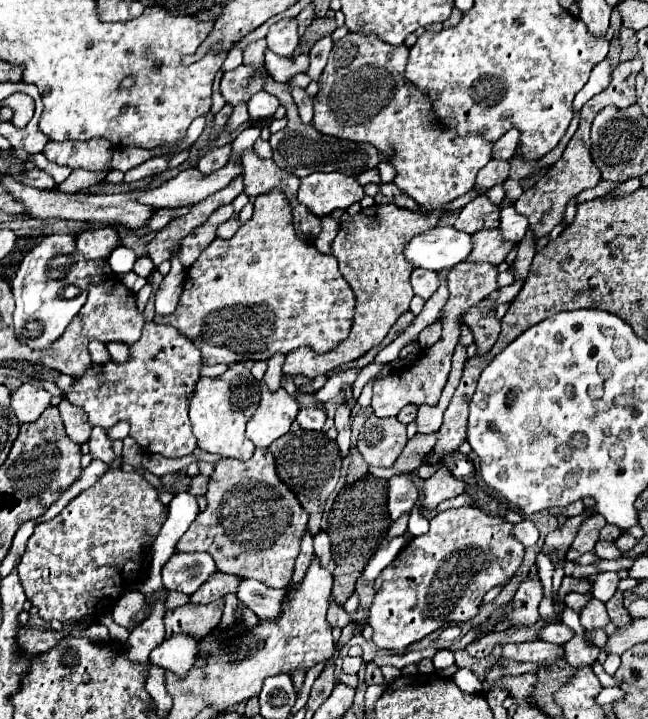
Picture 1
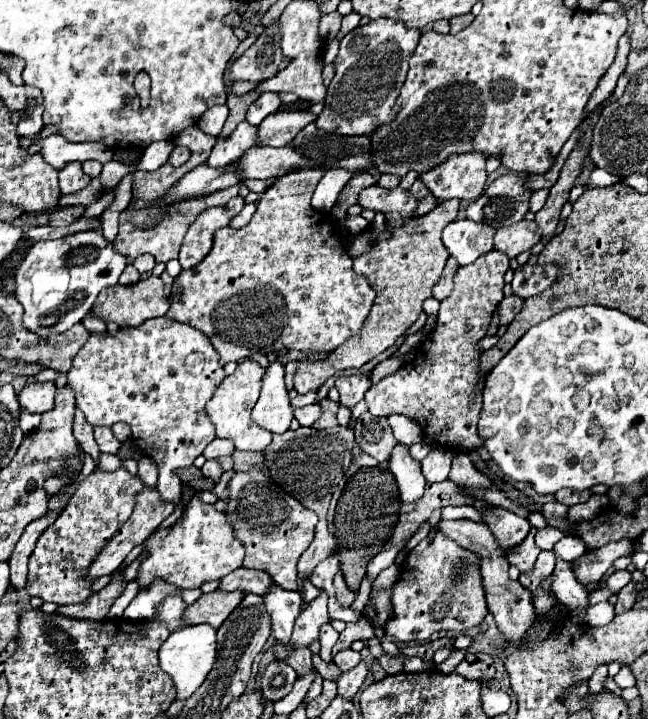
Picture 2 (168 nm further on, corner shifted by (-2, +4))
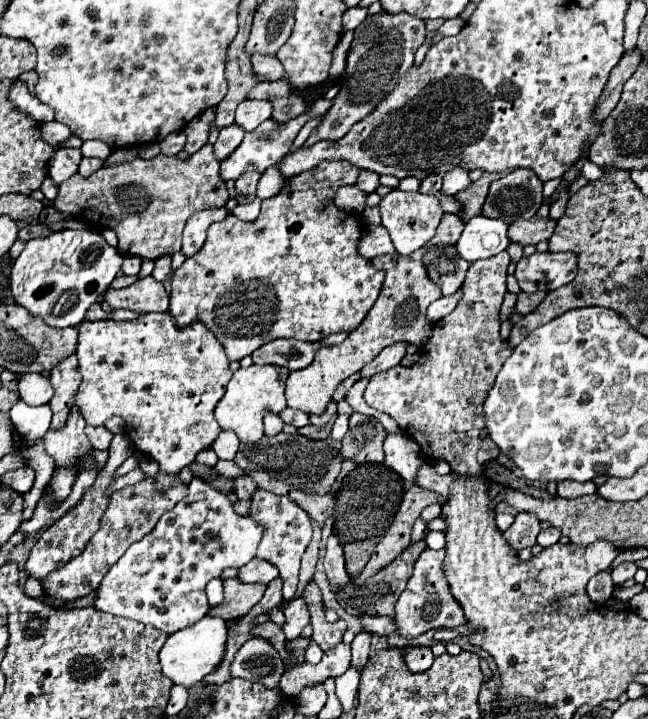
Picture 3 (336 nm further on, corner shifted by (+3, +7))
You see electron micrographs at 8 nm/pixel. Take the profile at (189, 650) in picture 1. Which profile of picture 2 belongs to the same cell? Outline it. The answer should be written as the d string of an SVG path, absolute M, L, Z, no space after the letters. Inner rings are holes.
M208 624L184 626L166 638L166 642L158 650L158 656L162 670L174 680L176 700L188 700L212 670L216 658L216 630Z

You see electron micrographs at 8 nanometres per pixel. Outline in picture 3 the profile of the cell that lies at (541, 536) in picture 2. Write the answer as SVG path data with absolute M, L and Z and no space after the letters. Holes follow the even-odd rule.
M549 527L549 529L543 529L543 531L539 533L537 543L539 543L541 547L551 547L551 545L555 545L555 543L559 541L559 537L561 537L561 531Z

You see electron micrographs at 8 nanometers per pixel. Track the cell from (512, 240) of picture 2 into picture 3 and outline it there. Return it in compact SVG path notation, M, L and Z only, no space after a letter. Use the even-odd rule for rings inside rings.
M531 217L519 219L509 227L509 239L521 245L537 245L539 241L549 241L555 231L555 221L551 217Z

